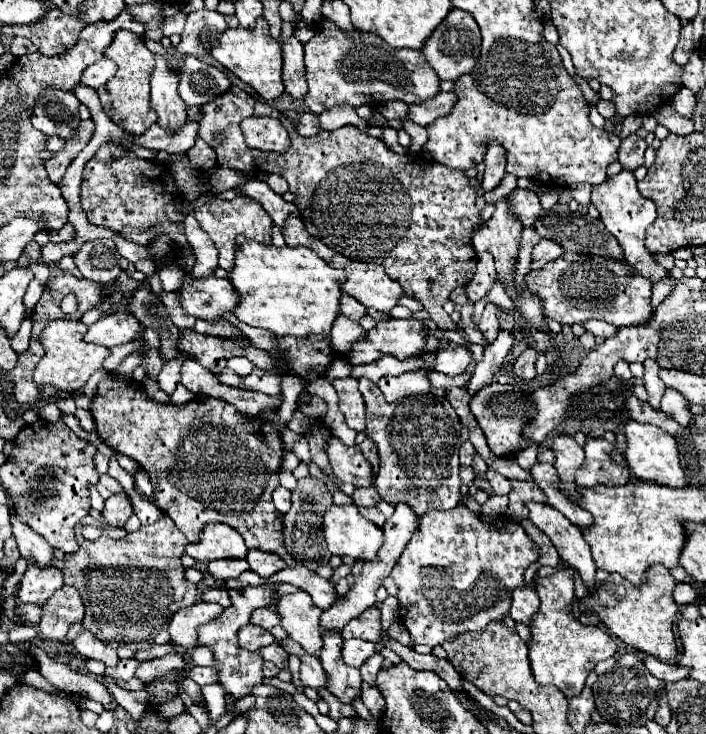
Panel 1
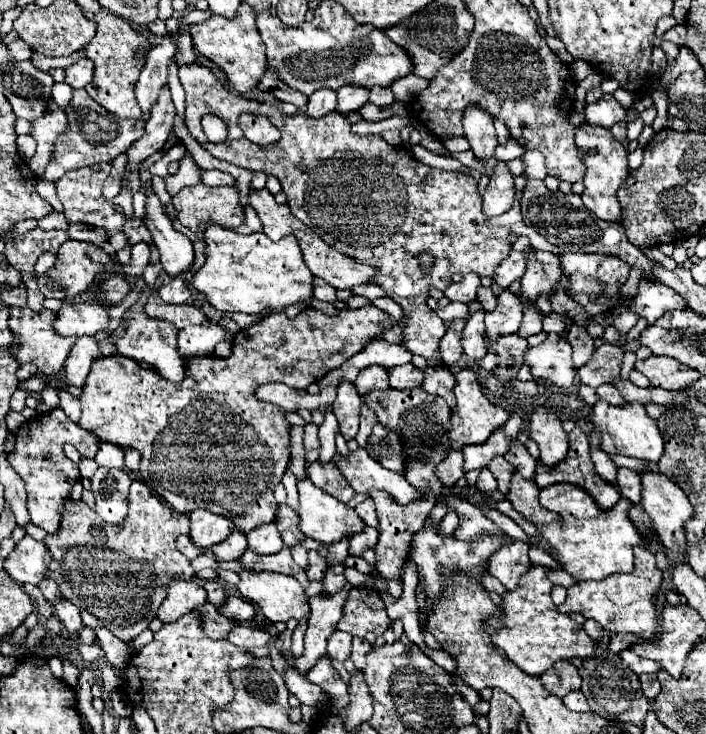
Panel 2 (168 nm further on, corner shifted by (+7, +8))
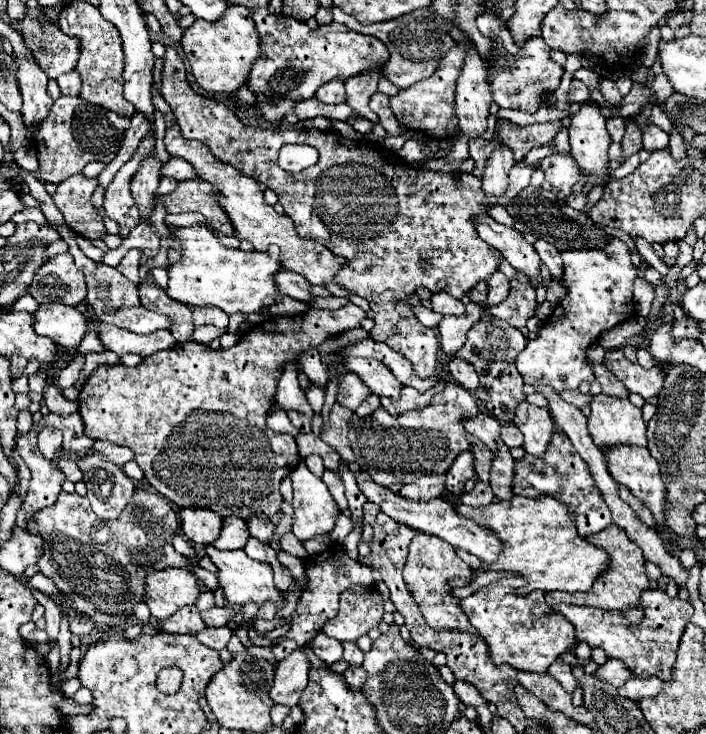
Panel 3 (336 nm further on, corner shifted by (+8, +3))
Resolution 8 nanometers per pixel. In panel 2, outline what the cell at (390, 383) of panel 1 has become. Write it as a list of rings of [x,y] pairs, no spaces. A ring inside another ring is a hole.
[[[373,364],[369,368],[363,368],[353,384],[355,384],[359,396],[365,396],[365,394],[369,394],[373,390],[385,390],[385,388],[389,388],[387,378],[389,378],[387,376],[387,368],[381,368],[381,366]]]

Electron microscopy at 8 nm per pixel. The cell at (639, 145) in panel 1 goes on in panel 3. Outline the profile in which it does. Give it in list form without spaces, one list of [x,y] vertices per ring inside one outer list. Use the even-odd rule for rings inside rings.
[[[610,117],[606,121],[606,127],[608,127],[608,133],[610,133],[612,141],[620,143],[622,137],[624,137],[624,131],[626,131],[626,119],[624,117]]]

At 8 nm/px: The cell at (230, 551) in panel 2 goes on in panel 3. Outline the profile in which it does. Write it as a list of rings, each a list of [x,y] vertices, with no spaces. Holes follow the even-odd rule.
[[[226,517],[222,533],[212,545],[220,551],[224,551],[224,549],[244,549],[248,537],[250,537],[250,533],[248,533],[248,527],[246,527],[244,519]]]

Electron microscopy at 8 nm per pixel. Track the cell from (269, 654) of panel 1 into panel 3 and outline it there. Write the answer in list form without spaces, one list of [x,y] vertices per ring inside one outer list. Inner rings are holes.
[[[230,627],[204,629],[204,631],[202,631],[202,633],[198,633],[196,637],[198,637],[198,641],[200,641],[200,643],[208,645],[210,649],[216,649],[216,651],[220,651],[220,649],[224,649],[224,647],[228,645],[230,637],[234,637],[234,629],[230,629]]]

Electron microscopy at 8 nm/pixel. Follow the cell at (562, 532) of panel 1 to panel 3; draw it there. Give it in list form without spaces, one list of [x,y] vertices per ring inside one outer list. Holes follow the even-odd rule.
[[[500,443],[498,453],[494,455],[492,473],[490,473],[490,487],[500,501],[510,501],[514,497],[512,493],[514,465],[516,465],[516,459],[510,455],[510,449],[504,443]]]

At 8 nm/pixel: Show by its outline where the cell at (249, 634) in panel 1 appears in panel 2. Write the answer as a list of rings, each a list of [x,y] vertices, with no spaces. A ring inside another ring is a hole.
[[[209,602],[197,606],[195,612],[201,614],[201,630],[203,630],[209,638],[213,638],[213,640],[225,638],[227,632],[229,632],[233,626],[237,626],[237,622],[233,622],[233,620],[221,616],[221,614],[217,612],[217,608],[215,608],[213,604],[209,604]]]

